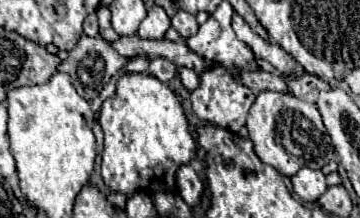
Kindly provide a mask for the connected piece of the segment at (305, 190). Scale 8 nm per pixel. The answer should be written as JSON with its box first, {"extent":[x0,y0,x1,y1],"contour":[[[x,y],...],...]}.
{"extent":[293,168,327,202],"contour":[[[301,168],[293,178],[293,192],[305,200],[305,202],[317,202],[319,196],[327,190],[325,184],[325,174],[321,170],[311,170],[311,168]]]}

